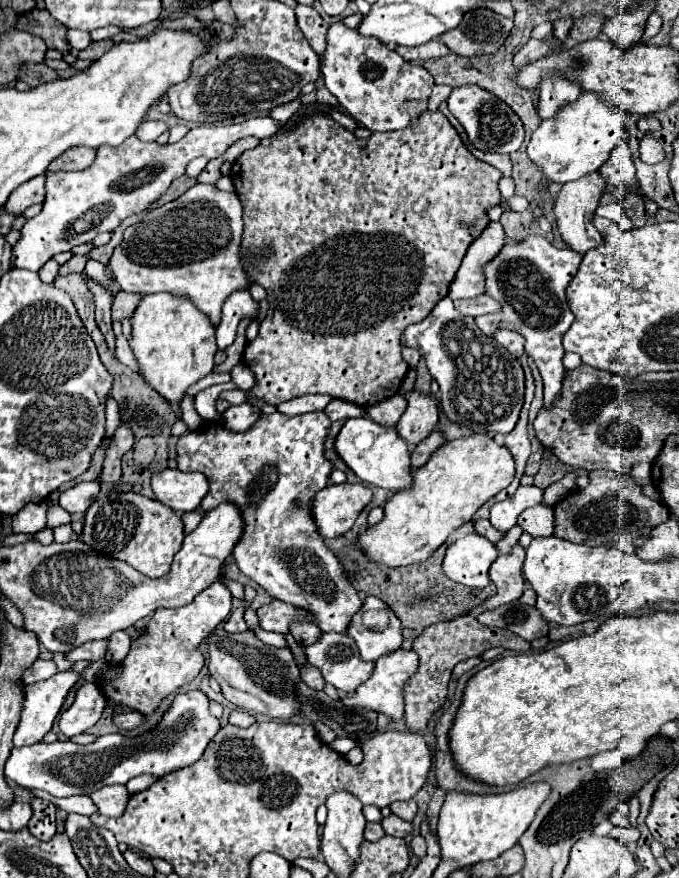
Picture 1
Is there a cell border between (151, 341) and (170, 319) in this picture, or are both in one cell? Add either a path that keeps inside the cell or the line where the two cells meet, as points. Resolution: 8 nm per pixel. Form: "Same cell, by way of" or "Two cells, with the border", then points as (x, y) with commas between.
Same cell, by way of (151, 340)

